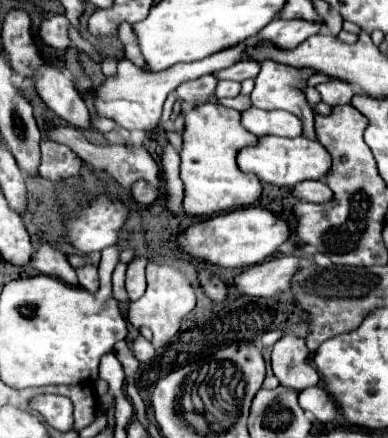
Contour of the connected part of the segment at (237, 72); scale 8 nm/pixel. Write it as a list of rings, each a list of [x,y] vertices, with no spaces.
[[[245,59],[245,61],[239,61],[227,69],[219,69],[219,73],[213,73],[215,77],[219,79],[233,79],[233,81],[243,81],[243,79],[255,79],[257,73],[259,73],[259,63],[257,61],[251,61],[251,59]]]

